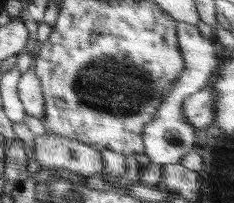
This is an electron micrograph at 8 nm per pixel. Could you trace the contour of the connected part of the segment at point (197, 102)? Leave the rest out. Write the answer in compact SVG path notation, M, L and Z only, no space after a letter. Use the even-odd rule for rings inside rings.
M211 83L188 96L182 104L184 115L195 130L209 128L213 122L214 108L216 108L216 89Z

